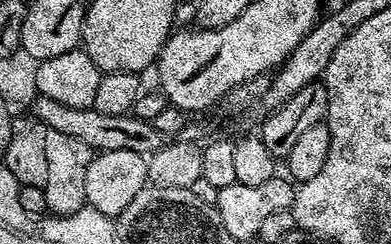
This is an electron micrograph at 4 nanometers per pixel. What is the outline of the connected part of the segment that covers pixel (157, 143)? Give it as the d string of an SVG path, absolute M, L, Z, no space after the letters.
M36 97L31 105L32 117L41 121L44 126L67 136L75 136L75 140L83 140L95 152L105 150L127 149L129 152L141 153L144 156L154 154L163 148L167 136L153 126L152 121L136 118L136 113L130 112L119 116L107 116L92 108L71 108L67 104L59 104L59 100Z

